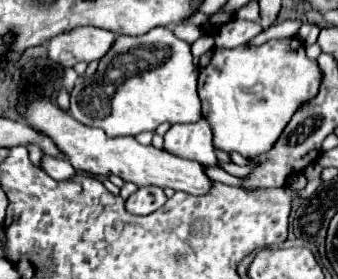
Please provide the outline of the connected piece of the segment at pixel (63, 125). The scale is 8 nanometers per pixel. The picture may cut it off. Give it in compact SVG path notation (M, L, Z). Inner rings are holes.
M36 100L28 108L22 108L20 114L30 122L32 128L38 132L50 136L60 152L66 156L66 160L78 170L98 176L120 176L124 182L132 182L138 188L140 186L160 186L160 188L172 188L182 190L194 196L202 196L210 192L212 180L206 176L206 166L196 160L180 158L168 150L158 150L152 144L142 146L132 136L118 136L108 138L100 128L90 128L78 124L68 112L60 110L50 100Z

